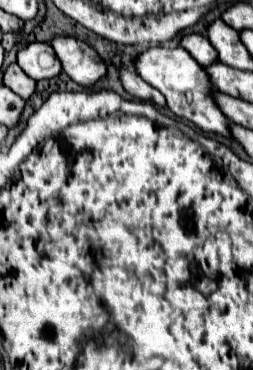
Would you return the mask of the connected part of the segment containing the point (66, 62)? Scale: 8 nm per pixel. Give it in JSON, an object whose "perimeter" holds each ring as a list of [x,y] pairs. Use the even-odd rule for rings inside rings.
{"perimeter":[[[54,36],[50,40],[50,46],[54,48],[62,70],[82,86],[92,86],[98,78],[106,74],[104,62],[86,42],[72,36]]]}

